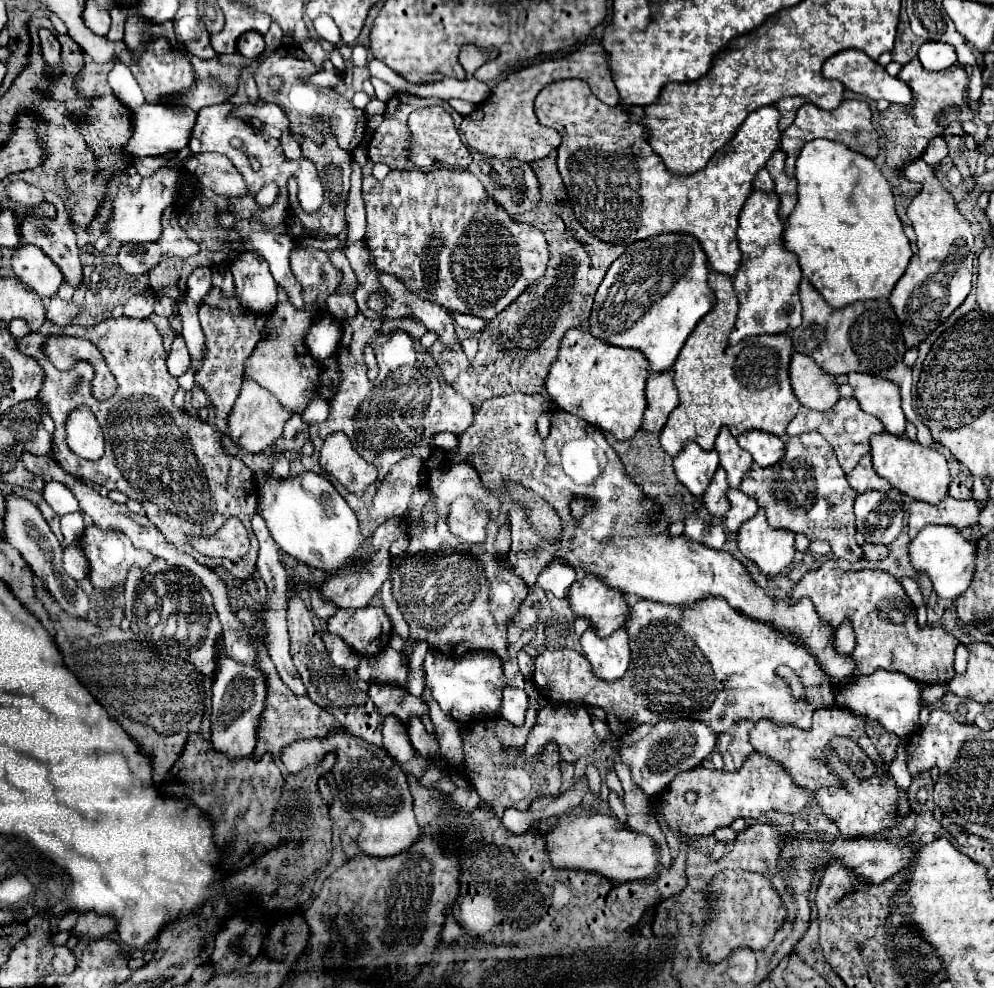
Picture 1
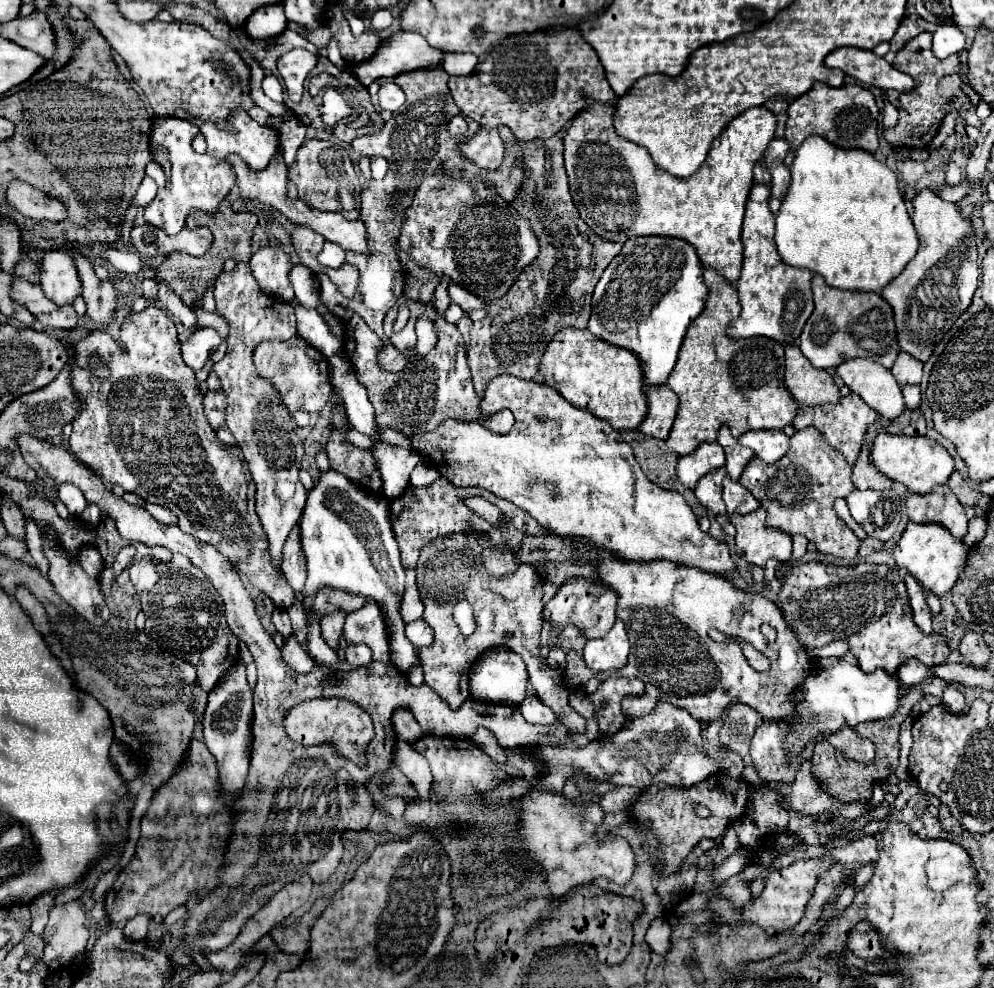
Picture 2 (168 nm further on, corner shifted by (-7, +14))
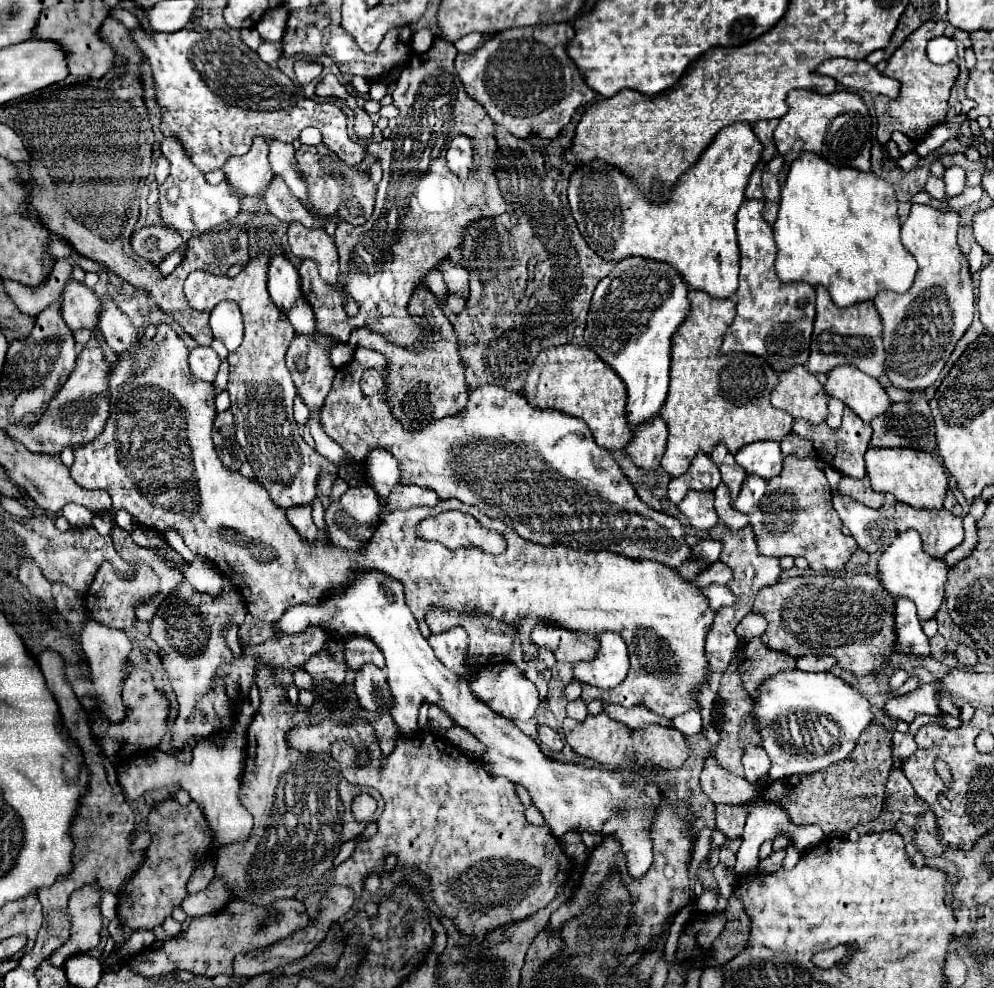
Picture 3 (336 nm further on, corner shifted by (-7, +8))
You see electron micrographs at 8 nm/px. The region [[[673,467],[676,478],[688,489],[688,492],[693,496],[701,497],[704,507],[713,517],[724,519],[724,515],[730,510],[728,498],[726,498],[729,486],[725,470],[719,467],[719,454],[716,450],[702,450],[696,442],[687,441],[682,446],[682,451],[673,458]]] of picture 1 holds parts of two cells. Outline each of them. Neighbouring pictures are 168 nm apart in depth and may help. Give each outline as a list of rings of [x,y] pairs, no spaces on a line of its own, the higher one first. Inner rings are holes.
[[[687,441],[682,451],[673,458],[674,473],[678,481],[696,497],[702,497],[719,468],[719,454],[715,449],[702,450],[694,441]]]
[[[719,467],[701,497],[704,507],[713,517],[718,516],[718,518],[724,519],[724,515],[730,510],[728,498],[726,498],[727,490],[729,490],[729,486],[726,472]]]

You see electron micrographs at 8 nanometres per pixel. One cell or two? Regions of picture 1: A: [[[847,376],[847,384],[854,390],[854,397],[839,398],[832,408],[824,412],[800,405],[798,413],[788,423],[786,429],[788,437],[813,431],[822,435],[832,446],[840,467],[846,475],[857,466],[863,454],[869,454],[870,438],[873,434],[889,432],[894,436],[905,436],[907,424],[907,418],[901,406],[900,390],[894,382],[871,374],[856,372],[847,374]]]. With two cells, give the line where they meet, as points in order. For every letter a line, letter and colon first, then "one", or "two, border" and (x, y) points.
A: two, border (854, 396), (859, 407), (865, 413), (873, 415), (882, 424), (885, 431)

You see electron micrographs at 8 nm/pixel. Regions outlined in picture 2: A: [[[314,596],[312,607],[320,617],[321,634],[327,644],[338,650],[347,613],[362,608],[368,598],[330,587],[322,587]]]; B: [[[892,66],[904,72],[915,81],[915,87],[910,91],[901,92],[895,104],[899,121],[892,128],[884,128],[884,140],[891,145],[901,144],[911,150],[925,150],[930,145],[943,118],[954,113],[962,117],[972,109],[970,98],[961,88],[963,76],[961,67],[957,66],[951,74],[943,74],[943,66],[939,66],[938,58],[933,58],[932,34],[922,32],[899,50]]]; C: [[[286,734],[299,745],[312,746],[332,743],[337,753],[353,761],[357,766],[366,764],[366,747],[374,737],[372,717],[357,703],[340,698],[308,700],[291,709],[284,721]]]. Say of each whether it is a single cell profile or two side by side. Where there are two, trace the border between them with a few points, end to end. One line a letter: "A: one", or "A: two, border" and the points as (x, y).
A: two, border (346, 613), (340, 607), (337, 607), (320, 617)
B: one
C: one

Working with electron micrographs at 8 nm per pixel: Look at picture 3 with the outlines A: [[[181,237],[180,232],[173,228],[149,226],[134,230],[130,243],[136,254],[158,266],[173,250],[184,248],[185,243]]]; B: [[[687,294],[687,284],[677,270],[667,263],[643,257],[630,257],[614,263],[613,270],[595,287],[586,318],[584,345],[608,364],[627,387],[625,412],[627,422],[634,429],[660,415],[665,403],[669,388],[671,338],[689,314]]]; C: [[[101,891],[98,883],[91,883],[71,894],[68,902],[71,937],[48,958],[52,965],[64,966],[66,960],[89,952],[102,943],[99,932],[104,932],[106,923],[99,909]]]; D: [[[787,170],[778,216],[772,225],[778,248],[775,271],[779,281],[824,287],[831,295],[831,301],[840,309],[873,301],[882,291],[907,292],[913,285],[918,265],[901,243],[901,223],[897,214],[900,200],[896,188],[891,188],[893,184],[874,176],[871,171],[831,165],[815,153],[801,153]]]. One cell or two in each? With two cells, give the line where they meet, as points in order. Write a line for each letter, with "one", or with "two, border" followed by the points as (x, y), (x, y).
A: one
B: one
C: one
D: one

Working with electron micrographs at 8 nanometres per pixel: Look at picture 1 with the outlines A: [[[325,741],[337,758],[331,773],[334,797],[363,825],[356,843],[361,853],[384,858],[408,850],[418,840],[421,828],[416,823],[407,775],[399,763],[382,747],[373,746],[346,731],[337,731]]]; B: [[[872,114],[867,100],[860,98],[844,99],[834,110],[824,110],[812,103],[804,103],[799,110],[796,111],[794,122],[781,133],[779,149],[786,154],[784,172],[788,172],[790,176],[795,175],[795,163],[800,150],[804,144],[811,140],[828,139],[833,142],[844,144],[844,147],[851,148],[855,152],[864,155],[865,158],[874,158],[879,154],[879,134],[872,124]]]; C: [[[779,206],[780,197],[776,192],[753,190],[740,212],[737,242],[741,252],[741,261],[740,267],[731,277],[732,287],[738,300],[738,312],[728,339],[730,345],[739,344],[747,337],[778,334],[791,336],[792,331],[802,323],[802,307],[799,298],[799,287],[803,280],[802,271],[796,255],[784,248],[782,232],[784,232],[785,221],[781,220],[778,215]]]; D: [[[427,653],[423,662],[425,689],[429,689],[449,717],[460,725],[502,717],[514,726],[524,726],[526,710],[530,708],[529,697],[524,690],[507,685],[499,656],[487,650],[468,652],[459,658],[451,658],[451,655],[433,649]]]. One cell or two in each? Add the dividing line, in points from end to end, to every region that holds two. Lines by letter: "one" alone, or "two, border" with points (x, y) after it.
A: one
B: one
C: one
D: two, border (507, 685), (502, 690), (500, 716)

